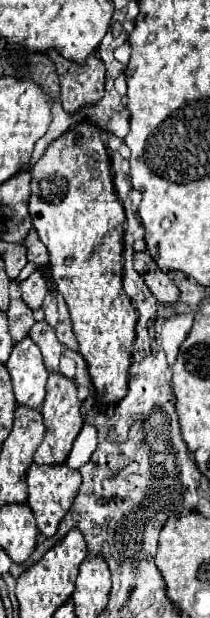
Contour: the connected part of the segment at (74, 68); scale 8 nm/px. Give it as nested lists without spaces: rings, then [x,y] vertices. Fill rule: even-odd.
[[[47,50],[47,56],[55,62],[61,80],[61,104],[67,112],[75,112],[85,104],[93,104],[103,96],[105,64],[91,54],[85,64],[65,60],[57,50]]]

